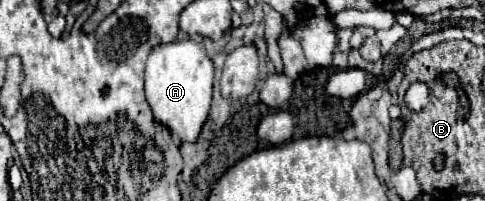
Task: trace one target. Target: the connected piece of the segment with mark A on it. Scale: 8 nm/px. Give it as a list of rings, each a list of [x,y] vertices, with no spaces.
[[[201,38],[175,40],[153,48],[145,68],[145,96],[155,120],[165,124],[181,142],[195,142],[207,120],[213,94],[213,62]]]

